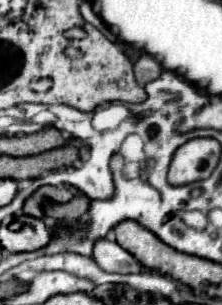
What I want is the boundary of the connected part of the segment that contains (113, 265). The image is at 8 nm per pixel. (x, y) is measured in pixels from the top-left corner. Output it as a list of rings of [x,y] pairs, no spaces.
[[[107,238],[97,240],[95,250],[93,250],[93,260],[105,272],[133,274],[133,272],[143,272],[145,270],[141,266],[141,262],[131,252],[125,252],[125,248],[121,248],[115,240],[107,240]]]

